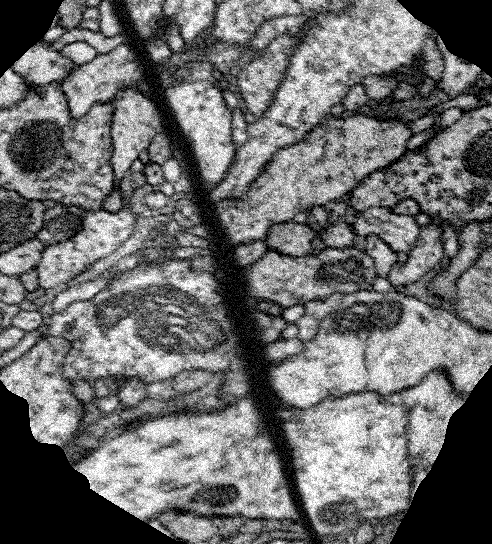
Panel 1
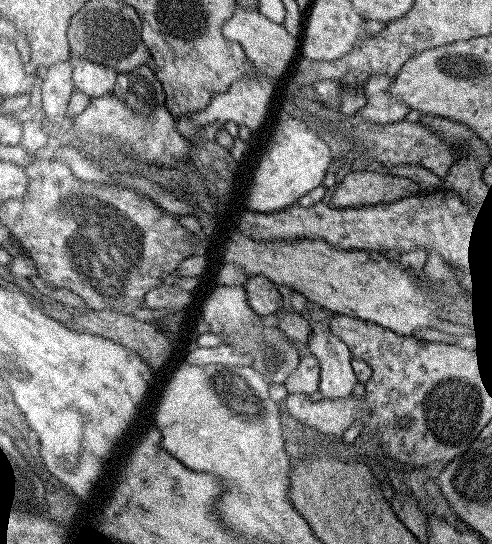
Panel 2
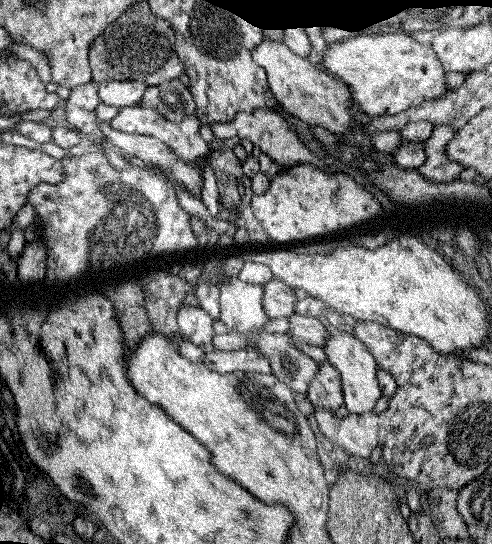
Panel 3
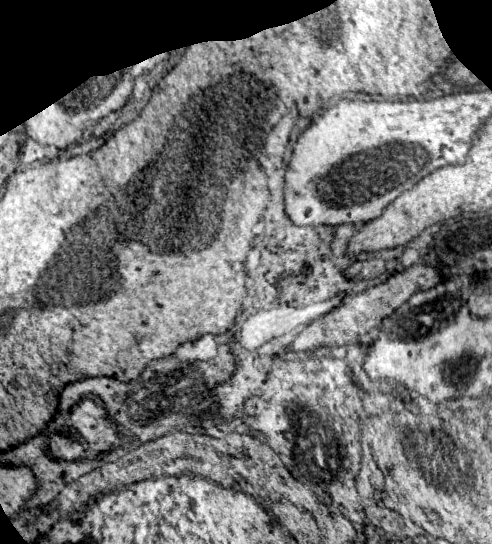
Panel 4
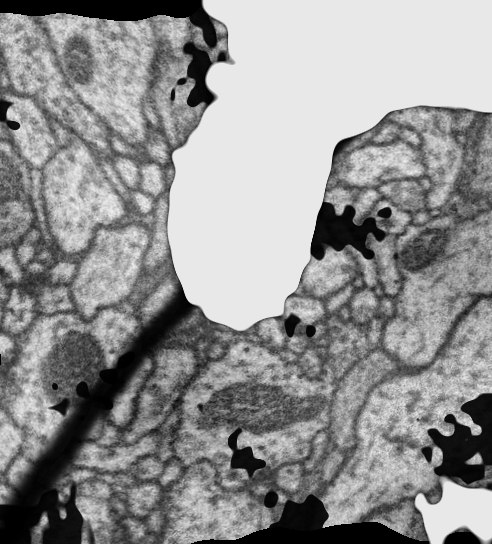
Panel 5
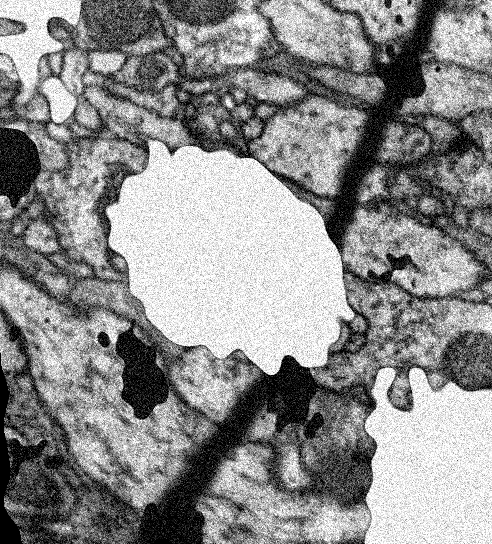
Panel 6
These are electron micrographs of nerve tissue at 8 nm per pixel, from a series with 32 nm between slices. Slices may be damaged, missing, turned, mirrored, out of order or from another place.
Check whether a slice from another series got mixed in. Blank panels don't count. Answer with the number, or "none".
4

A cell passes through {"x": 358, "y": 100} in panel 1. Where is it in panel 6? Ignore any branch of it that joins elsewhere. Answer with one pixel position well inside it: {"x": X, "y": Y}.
{"x": 429, "y": 205}

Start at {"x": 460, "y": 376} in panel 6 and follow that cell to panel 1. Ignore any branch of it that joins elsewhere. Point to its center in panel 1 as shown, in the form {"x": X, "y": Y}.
{"x": 477, "y": 169}

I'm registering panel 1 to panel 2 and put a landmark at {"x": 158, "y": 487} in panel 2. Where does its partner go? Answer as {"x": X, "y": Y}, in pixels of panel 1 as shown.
{"x": 417, "y": 422}

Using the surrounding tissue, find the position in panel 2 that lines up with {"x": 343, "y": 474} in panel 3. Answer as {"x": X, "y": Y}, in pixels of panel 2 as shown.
{"x": 310, "y": 450}

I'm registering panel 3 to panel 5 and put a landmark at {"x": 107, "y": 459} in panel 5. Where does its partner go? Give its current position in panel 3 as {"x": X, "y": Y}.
{"x": 81, "y": 110}

